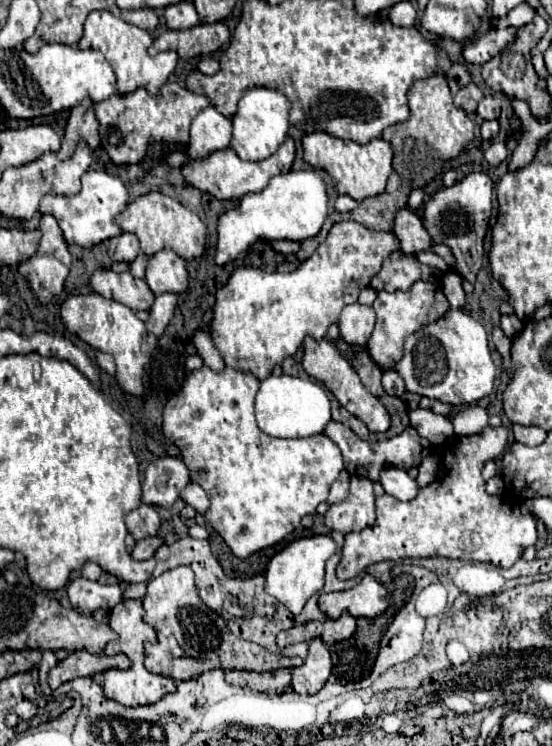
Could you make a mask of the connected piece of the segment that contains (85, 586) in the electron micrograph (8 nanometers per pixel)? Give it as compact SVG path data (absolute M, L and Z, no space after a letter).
M76 578L68 584L68 598L74 608L82 612L94 612L96 608L112 610L122 600L120 586L116 584L98 584L88 578Z

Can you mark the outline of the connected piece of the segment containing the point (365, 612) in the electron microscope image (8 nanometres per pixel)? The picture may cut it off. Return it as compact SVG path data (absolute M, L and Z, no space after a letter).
M366 574L350 590L322 594L320 608L330 618L340 618L342 612L350 612L354 618L358 616L376 618L388 608L388 592L374 576Z

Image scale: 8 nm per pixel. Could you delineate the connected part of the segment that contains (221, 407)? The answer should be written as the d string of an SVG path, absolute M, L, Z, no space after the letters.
M202 366L186 376L182 390L168 398L162 413L164 435L180 448L192 482L200 484L210 498L206 522L226 540L238 558L246 558L292 534L300 526L302 516L314 514L316 506L328 498L330 484L344 468L340 448L326 434L296 440L280 440L264 434L254 418L258 388L260 380L252 374L234 368L214 372Z

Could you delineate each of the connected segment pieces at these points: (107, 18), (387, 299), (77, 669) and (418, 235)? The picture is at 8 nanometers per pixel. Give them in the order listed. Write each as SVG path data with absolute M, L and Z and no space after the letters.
M94 10L86 18L84 36L78 42L78 48L96 48L106 56L110 66L116 70L116 78L118 78L116 84L118 84L120 94L128 94L128 92L136 90L138 86L146 88L150 94L156 94L160 90L160 86L168 80L168 76L174 72L178 54L162 52L162 54L150 56L148 48L152 46L152 40L154 38L148 30L132 26L108 10Z
M420 280L420 282L414 282L412 288L406 292L404 290L396 290L396 292L382 290L378 294L376 302L372 304L372 308L376 310L378 320L376 320L376 328L374 328L366 348L380 370L390 370L402 358L404 338L408 334L412 334L412 330L418 330L420 326L434 322L436 318L442 318L450 310L450 302L446 300L446 296L442 294L442 288L438 284Z
M80 650L80 652L72 652L66 660L58 662L56 668L50 670L50 688L56 690L60 684L64 682L70 682L74 678L80 678L80 676L94 676L94 674L100 674L100 672L106 672L110 668L116 668L116 660L106 656L106 654L90 654L86 650Z
M408 206L400 208L394 214L394 232L400 238L400 250L402 254L414 254L420 250L434 250L444 260L452 260L446 246L436 246L428 238L428 232L422 228L422 222L416 212L412 212Z

